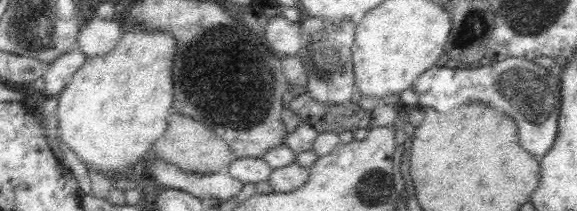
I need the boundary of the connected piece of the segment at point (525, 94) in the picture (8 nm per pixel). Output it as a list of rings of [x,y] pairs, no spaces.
[[[511,57],[468,70],[434,65],[416,78],[412,88],[419,96],[419,108],[446,114],[463,104],[482,103],[512,117],[518,126],[520,147],[538,159],[550,150],[556,138],[561,109],[560,79],[533,60]]]

